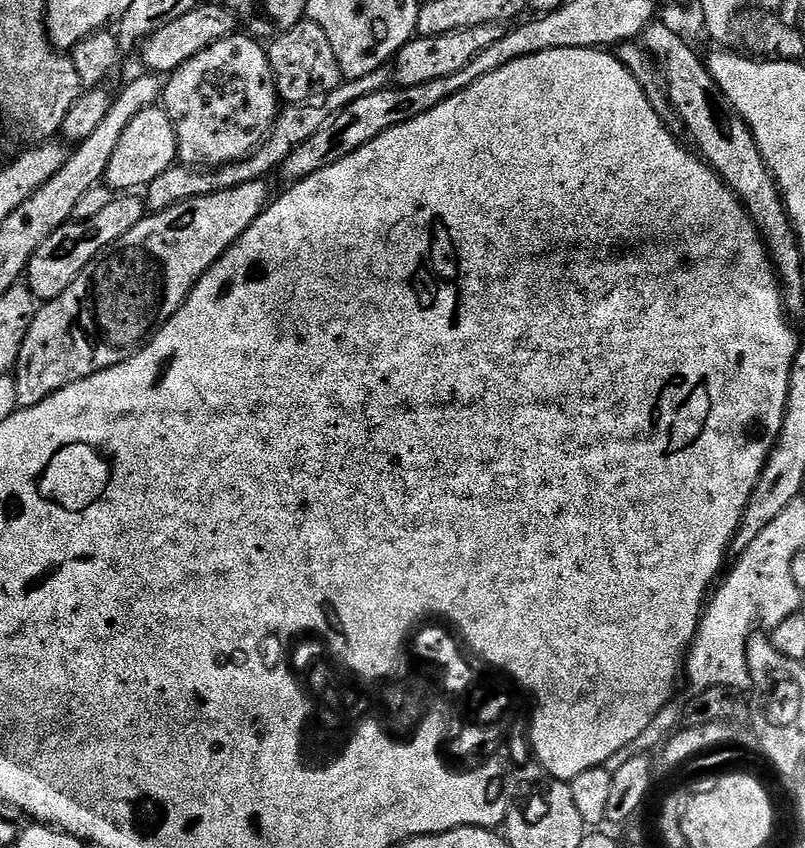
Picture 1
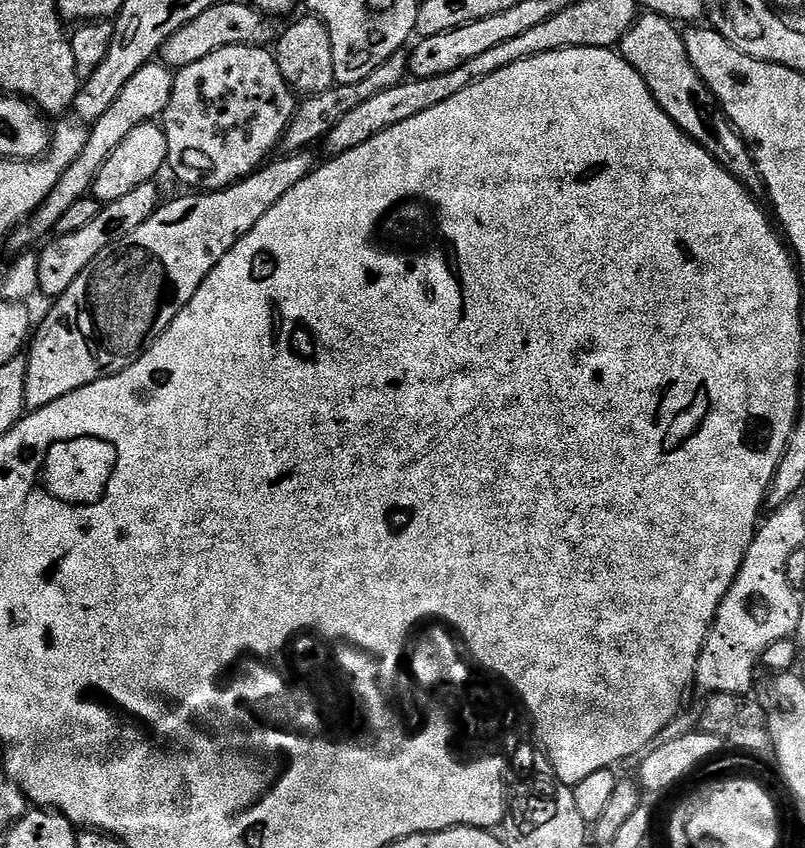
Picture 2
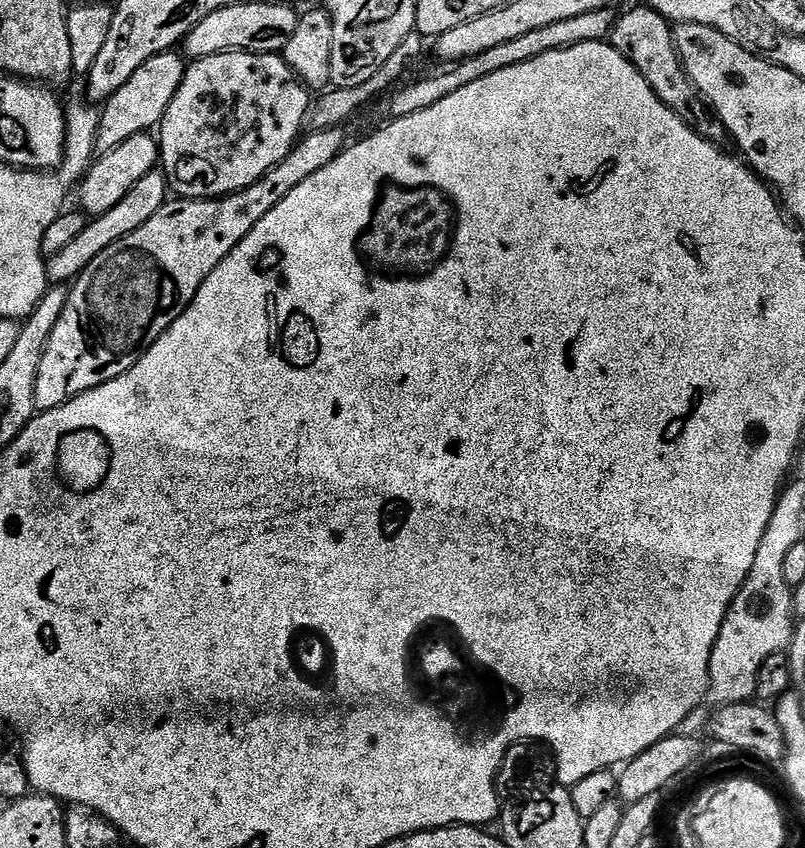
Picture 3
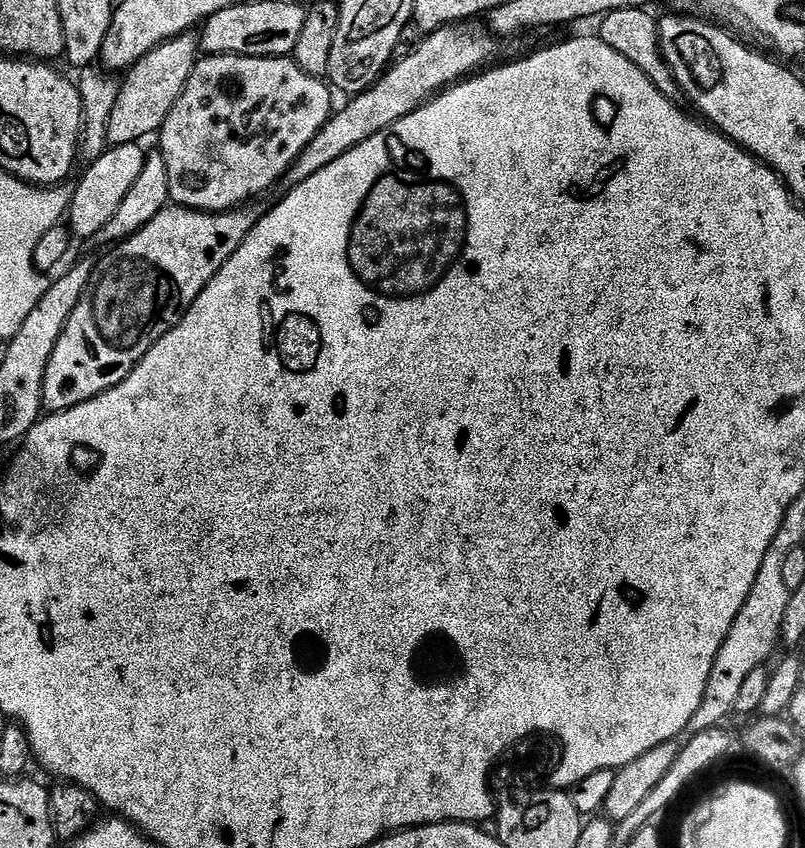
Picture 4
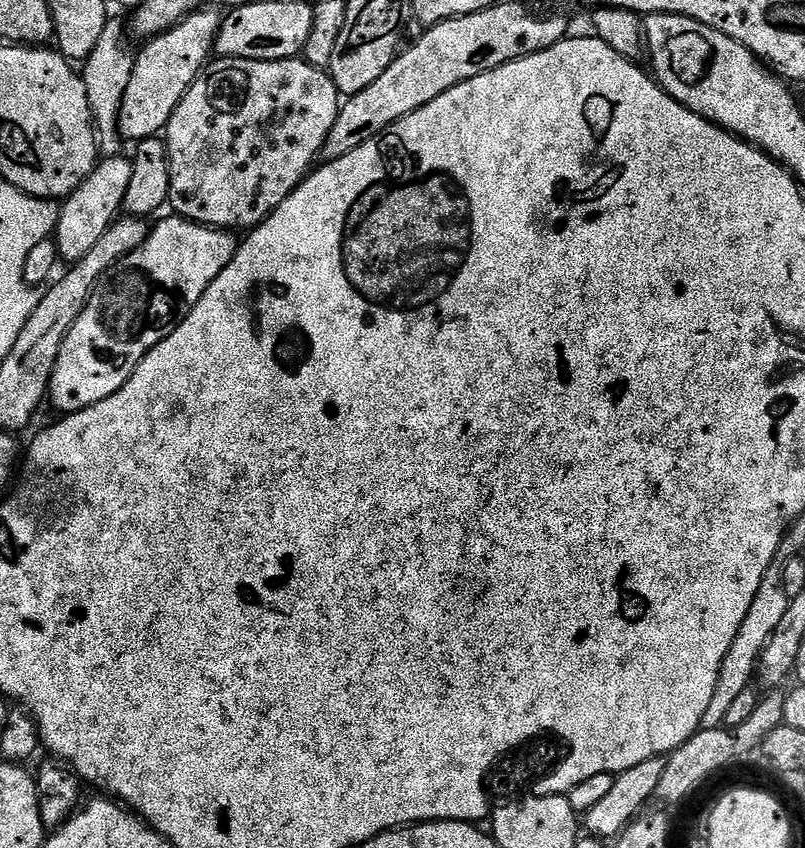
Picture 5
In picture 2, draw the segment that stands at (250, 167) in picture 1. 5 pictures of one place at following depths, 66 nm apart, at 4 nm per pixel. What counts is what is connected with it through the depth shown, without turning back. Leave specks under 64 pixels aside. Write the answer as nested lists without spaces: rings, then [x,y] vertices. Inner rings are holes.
[[[401,50],[390,54],[390,58],[386,58],[386,62],[382,62],[382,66],[378,66],[378,70],[366,74],[366,78],[360,79],[359,82],[335,83],[320,96],[308,96],[305,104],[303,101],[297,107],[296,113],[292,115],[292,120],[288,123],[284,136],[280,139],[279,151],[285,156],[294,156],[297,152],[311,149],[313,147],[311,144],[319,145],[323,141],[324,135],[330,130],[334,130],[334,126],[338,126],[338,122],[342,122],[342,118],[346,118],[346,114],[350,114],[350,110],[362,106],[362,102],[370,102],[370,98],[374,98],[374,94],[394,90],[394,86],[403,84],[405,80],[409,79],[409,76],[408,52]]]

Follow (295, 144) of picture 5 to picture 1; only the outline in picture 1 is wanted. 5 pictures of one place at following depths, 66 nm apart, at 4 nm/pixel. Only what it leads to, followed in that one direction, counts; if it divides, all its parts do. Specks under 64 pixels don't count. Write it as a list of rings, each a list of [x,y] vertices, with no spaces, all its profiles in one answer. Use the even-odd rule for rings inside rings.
[[[233,34],[214,42],[214,46],[202,50],[202,54],[194,54],[190,62],[182,62],[182,66],[167,77],[162,88],[162,107],[172,119],[179,163],[211,170],[251,156],[267,138],[282,107],[265,45],[251,35]]]

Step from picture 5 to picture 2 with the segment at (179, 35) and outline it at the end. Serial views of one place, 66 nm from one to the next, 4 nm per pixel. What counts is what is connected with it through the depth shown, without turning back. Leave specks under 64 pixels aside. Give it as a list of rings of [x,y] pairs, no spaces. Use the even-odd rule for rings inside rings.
[[[163,62],[143,64],[140,67],[138,74],[134,74],[134,78],[130,78],[130,82],[126,82],[126,86],[122,86],[122,94],[118,94],[118,98],[114,98],[110,110],[106,110],[106,114],[102,114],[96,119],[95,124],[91,125],[86,150],[82,150],[82,154],[78,154],[74,166],[70,166],[70,170],[66,170],[66,174],[62,174],[58,186],[54,186],[54,190],[50,190],[46,202],[42,202],[42,206],[37,210],[35,216],[27,221],[26,226],[21,226],[12,233],[11,247],[20,248],[16,250],[31,249],[28,247],[35,242],[36,236],[42,235],[43,232],[51,233],[55,229],[58,218],[62,218],[62,214],[66,214],[66,210],[70,210],[70,206],[74,206],[74,202],[85,199],[91,193],[92,183],[98,178],[98,170],[102,170],[102,162],[106,162],[106,158],[110,158],[110,154],[114,154],[114,150],[118,150],[118,146],[125,140],[126,134],[130,134],[130,130],[134,130],[134,126],[142,126],[163,117],[166,106],[170,102],[173,79],[173,69]]]

